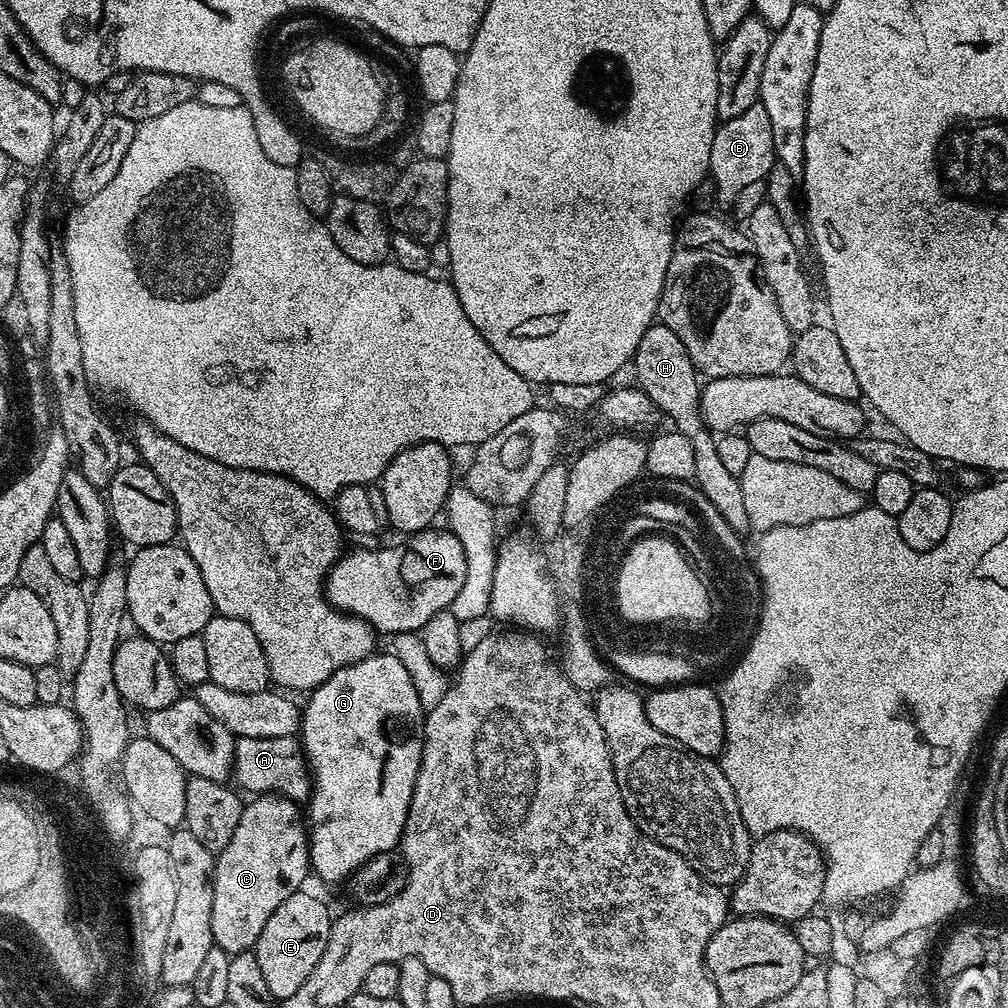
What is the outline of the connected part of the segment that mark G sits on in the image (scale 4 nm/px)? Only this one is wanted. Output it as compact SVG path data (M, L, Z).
M373 654L364 660L354 662L342 670L334 670L326 682L322 682L318 687L313 688L307 697L308 705L305 703L302 708L302 719L300 721L299 739L306 757L307 767L310 769L310 799L306 804L306 824L310 843L308 845L308 858L311 867L328 884L336 884L347 881L352 873L364 865L367 860L374 858L383 852L393 851L399 845L400 835L404 833L406 818L410 810L410 802L414 794L414 784L418 778L418 770L422 762L422 750L424 749L424 718L426 709L415 690L414 681L410 678L410 673L406 666L393 654L379 656Z

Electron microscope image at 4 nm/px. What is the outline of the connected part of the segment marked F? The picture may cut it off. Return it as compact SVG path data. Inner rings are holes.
M428 528L394 548L360 548L343 553L325 581L329 603L366 621L377 633L417 633L434 614L451 607L466 580L462 544L450 530L443 531Z

